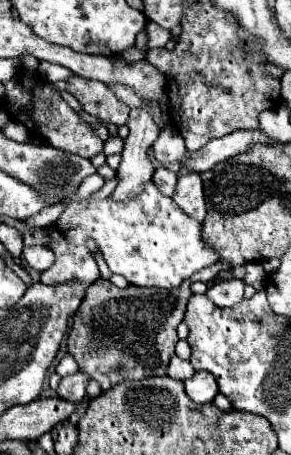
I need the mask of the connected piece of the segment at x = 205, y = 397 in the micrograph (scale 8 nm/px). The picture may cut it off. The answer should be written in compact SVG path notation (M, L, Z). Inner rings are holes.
M199 371L193 377L185 379L185 393L197 405L205 405L205 403L211 403L215 399L215 395L219 393L219 389L217 389L215 377L211 373Z

